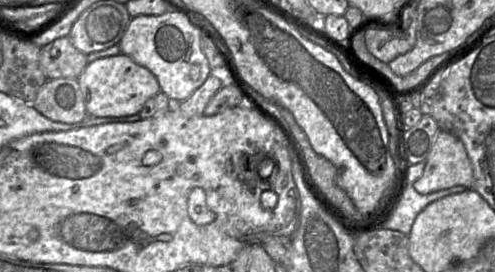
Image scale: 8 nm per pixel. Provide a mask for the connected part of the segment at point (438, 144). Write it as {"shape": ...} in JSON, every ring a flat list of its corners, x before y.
{"shape":[[440,130,425,160,422,176,414,183,420,194,448,189,457,185,471,188,473,169,462,141]]}

